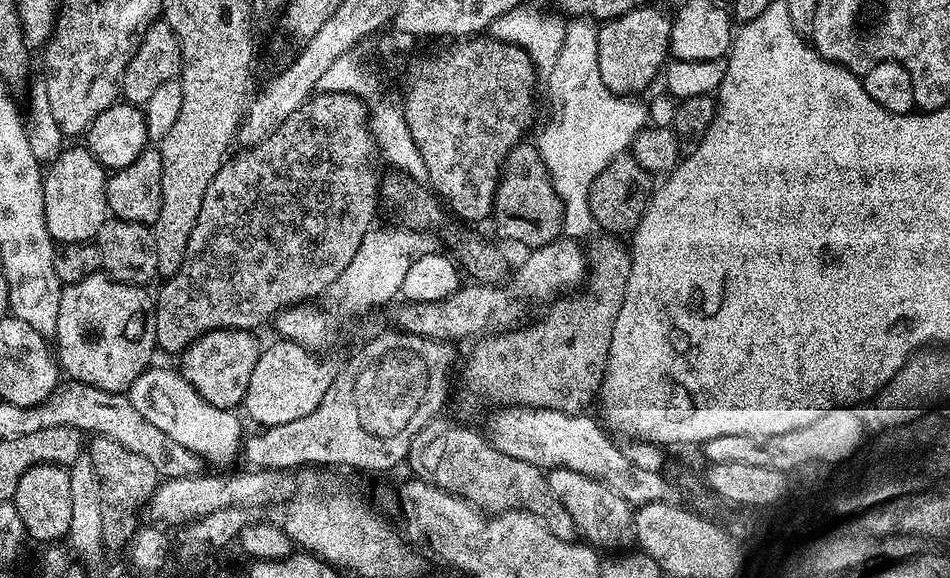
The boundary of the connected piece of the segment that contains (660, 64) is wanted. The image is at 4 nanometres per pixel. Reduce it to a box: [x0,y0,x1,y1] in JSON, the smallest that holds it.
[598,6,672,97]

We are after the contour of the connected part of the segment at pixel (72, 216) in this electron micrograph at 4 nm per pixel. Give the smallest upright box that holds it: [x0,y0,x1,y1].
[43,146,109,245]

